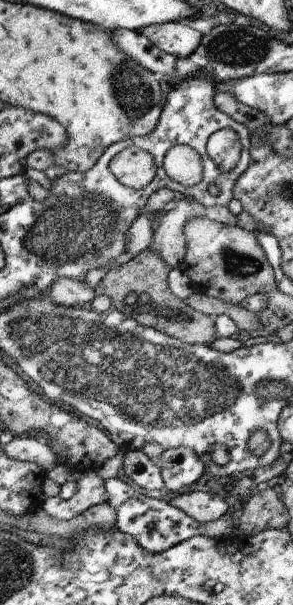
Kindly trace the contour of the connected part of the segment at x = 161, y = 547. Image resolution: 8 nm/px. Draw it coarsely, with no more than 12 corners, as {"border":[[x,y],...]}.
{"border":[[106,480],[116,527],[152,553],[191,537],[236,531],[224,517],[198,523],[168,502]]}

